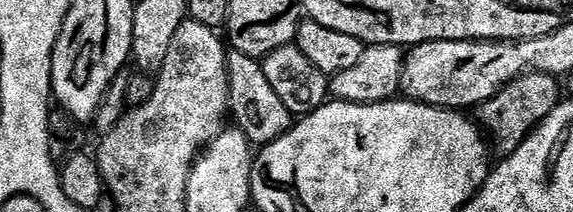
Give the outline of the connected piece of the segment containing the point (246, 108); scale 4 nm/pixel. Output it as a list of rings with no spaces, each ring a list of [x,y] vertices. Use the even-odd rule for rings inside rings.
[[[230,52],[226,56],[226,67],[230,81],[228,114],[232,122],[234,118],[233,125],[244,132],[246,139],[255,147],[261,148],[288,133],[296,121],[295,115],[288,112],[280,96],[276,96],[272,84],[268,84],[261,61],[252,56]]]

